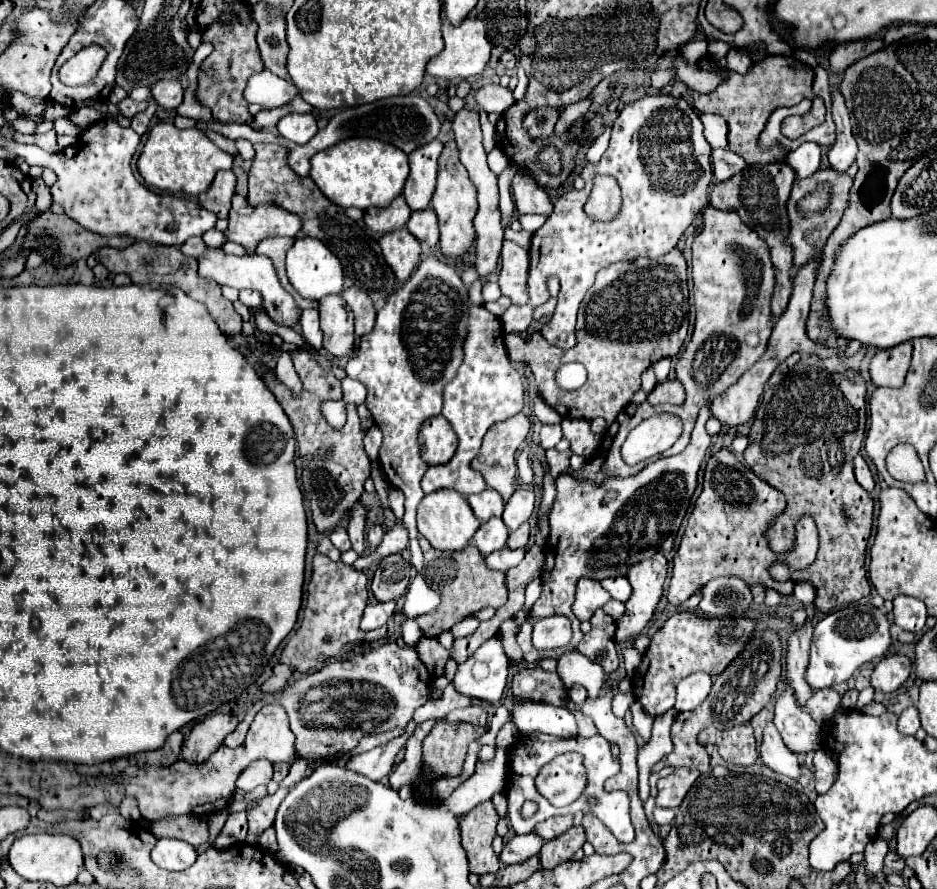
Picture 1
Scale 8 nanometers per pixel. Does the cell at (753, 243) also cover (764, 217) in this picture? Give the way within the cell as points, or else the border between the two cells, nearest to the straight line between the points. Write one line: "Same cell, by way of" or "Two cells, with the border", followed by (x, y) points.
Two cells, with the border (711, 205), (719, 210), (737, 212), (741, 220), (744, 220), (745, 224), (756, 230), (759, 236), (767, 242), (771, 262), (776, 274), (773, 294)

